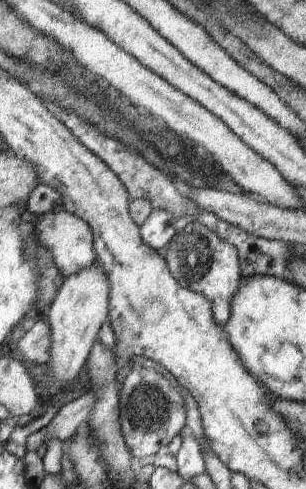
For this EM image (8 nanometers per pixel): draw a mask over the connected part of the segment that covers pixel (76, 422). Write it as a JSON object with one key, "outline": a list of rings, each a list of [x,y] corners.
{"outline":[[[89,389],[81,398],[65,404],[49,426],[45,426],[27,438],[27,452],[39,450],[39,446],[44,444],[47,438],[57,438],[57,440],[66,442],[67,438],[73,436],[75,430],[78,431],[80,426],[87,423],[95,402],[97,398],[93,390]]]}

